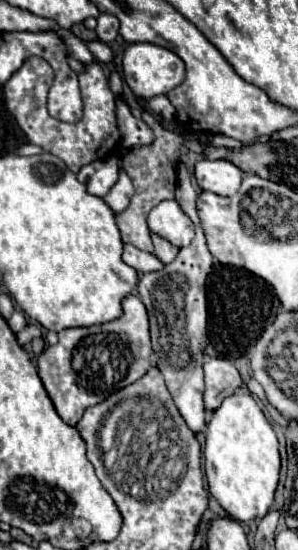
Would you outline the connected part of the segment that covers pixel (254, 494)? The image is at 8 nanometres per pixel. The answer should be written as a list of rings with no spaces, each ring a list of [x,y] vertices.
[[[243,391],[233,393],[213,413],[207,425],[205,477],[211,495],[221,503],[227,515],[237,521],[265,517],[275,501],[279,471],[281,457],[273,427],[267,423],[251,395],[245,395]]]

